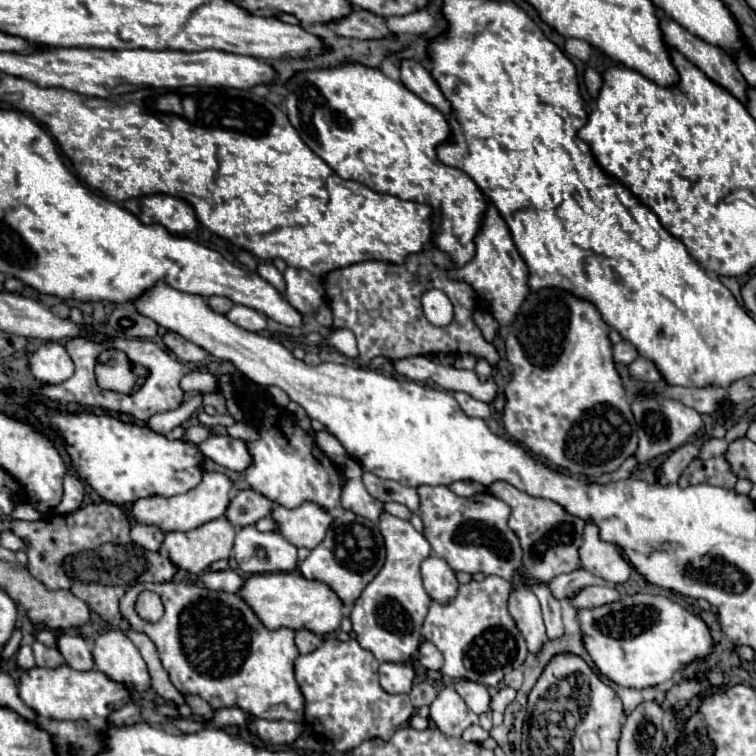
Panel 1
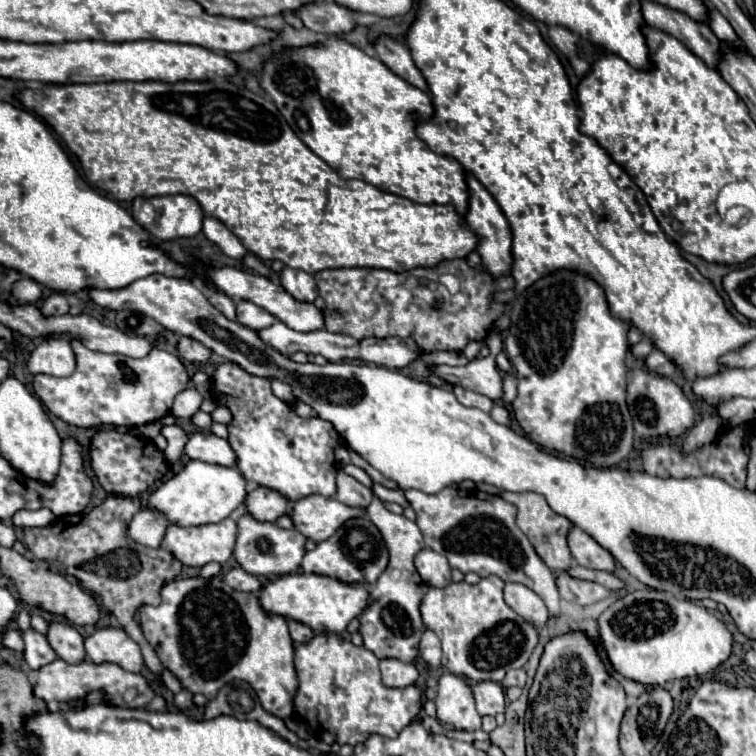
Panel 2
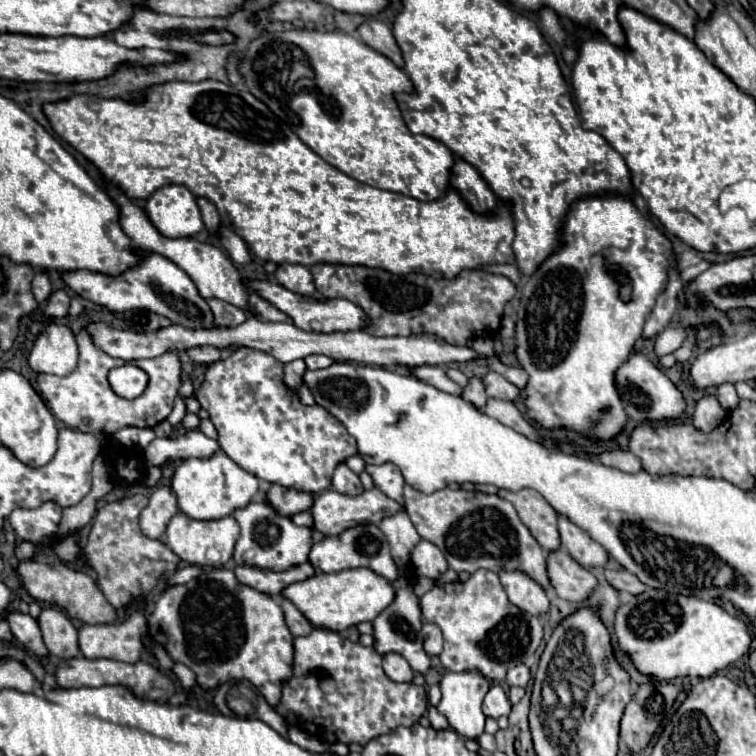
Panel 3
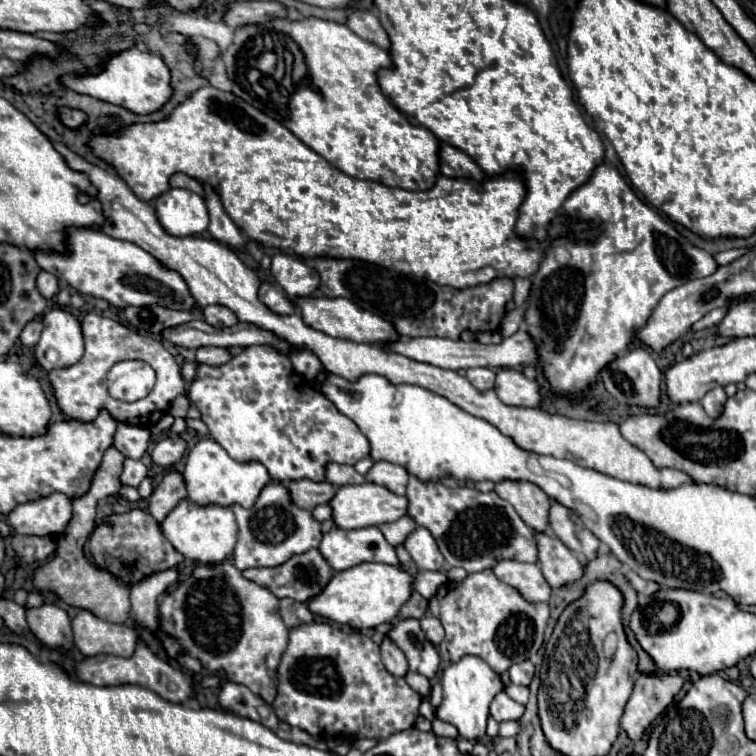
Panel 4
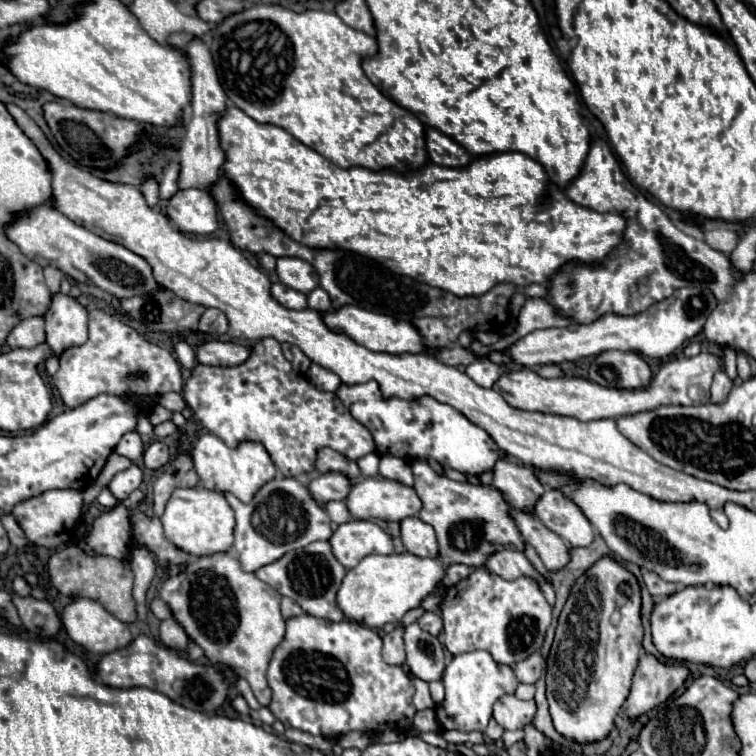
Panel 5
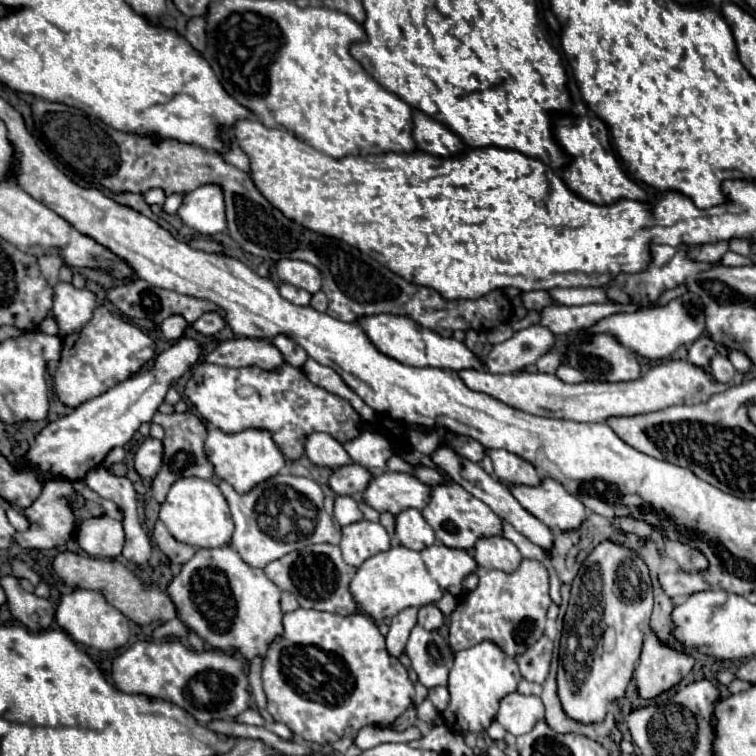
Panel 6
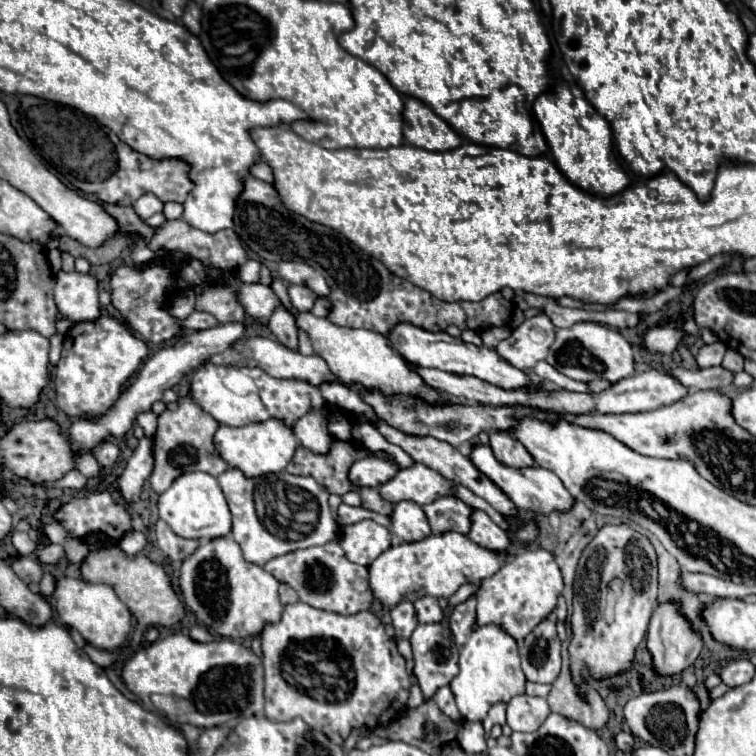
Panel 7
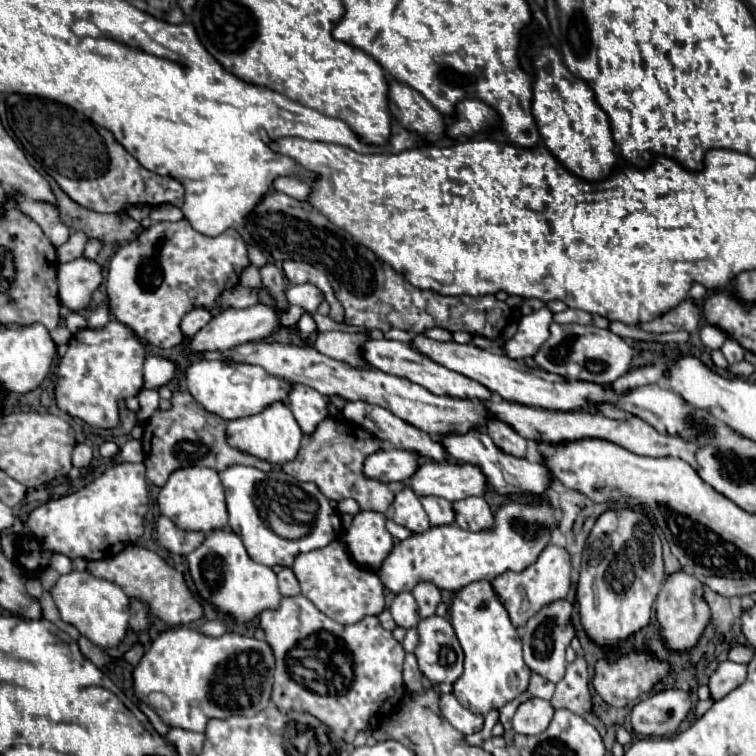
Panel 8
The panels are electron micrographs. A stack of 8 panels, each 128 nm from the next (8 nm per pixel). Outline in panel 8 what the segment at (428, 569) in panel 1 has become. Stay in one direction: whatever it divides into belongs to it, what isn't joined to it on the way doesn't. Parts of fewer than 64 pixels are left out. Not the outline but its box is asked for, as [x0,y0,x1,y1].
[392,486,430,532]

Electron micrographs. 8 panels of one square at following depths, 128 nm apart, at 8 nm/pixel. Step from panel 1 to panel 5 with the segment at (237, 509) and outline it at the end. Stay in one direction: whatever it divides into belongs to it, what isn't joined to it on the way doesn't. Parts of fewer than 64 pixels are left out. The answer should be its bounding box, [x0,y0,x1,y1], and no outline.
[310,472,352,502]

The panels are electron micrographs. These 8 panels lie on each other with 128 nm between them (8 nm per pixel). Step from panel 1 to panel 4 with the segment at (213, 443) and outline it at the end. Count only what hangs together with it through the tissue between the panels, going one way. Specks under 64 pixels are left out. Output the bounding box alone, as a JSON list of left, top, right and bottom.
[152,438,186,466]

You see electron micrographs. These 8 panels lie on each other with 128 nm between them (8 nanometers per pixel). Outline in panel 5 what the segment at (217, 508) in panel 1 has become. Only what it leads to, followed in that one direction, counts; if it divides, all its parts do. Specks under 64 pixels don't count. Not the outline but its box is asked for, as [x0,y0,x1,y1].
[192,432,278,502]

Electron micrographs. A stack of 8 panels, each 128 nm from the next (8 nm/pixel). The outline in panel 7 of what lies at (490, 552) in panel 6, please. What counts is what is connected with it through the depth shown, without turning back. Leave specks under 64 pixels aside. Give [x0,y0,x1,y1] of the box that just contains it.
[468,510,510,550]

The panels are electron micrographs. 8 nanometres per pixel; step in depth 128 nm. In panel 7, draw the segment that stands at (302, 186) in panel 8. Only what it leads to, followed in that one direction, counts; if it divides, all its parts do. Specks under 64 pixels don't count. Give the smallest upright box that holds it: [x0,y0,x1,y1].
[250,162,274,184]

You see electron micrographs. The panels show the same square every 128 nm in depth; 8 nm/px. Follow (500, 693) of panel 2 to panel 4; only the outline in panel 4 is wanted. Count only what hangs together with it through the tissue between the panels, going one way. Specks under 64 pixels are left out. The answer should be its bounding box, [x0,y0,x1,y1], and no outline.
[490,692,524,722]

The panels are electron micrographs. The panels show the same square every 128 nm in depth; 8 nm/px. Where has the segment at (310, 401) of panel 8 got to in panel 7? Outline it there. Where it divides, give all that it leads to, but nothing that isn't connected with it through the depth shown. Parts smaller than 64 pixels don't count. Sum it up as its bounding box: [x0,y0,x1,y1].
[294,408,330,454]

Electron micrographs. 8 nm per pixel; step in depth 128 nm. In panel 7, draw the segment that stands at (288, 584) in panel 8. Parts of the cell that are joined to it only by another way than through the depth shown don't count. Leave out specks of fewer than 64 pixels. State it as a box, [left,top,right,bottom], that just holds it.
[280,582,298,604]

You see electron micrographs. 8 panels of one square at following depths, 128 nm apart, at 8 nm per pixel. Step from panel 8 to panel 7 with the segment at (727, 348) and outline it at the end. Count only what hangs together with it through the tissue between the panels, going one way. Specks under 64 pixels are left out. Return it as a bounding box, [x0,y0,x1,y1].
[722,350,744,372]

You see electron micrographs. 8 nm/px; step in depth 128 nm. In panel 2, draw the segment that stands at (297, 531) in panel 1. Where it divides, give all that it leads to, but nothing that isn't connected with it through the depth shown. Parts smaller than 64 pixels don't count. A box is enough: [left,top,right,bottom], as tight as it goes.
[292,494,364,542]

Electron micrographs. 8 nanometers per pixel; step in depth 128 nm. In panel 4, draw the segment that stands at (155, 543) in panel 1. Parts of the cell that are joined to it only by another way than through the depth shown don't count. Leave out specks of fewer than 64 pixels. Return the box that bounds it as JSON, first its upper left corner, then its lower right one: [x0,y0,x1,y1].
[148,470,186,522]

